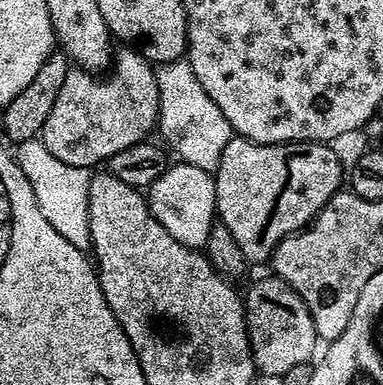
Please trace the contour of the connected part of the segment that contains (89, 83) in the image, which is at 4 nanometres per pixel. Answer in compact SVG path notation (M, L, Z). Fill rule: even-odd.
M135 48L120 49L115 51L110 73L104 76L109 78L79 68L69 68L66 72L66 81L54 99L54 108L50 108L42 131L44 146L58 160L96 168L92 166L107 163L115 153L145 141L148 133L157 129L160 105L153 63Z

